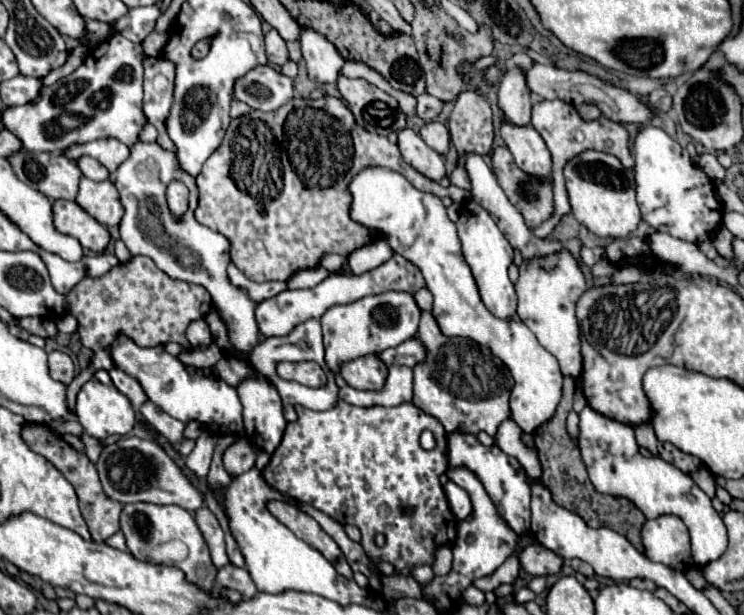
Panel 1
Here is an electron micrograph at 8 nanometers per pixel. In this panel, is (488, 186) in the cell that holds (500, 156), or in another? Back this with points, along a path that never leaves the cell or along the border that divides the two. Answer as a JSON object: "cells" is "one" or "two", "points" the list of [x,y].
{"cells":"two","points":[[492,169],[498,180],[498,185],[500,185],[506,197],[508,197],[510,203],[522,214],[526,225],[531,228]]}

